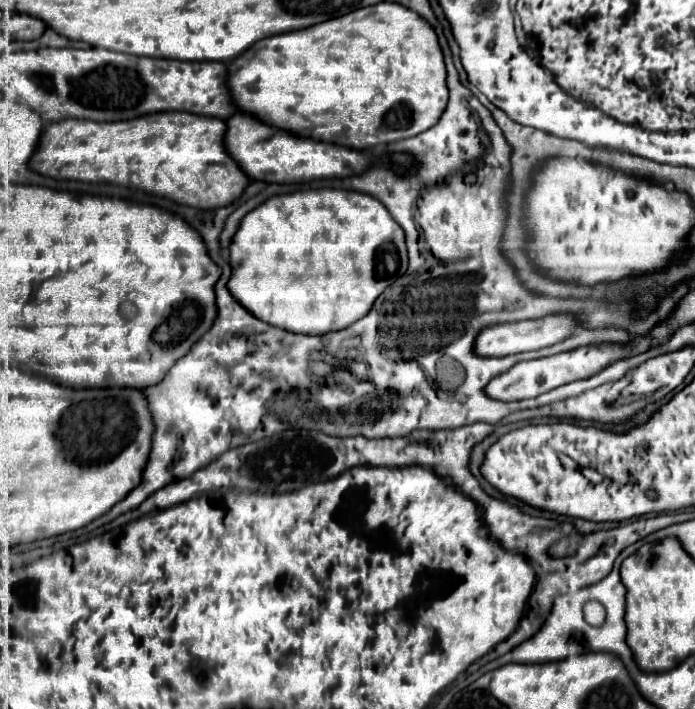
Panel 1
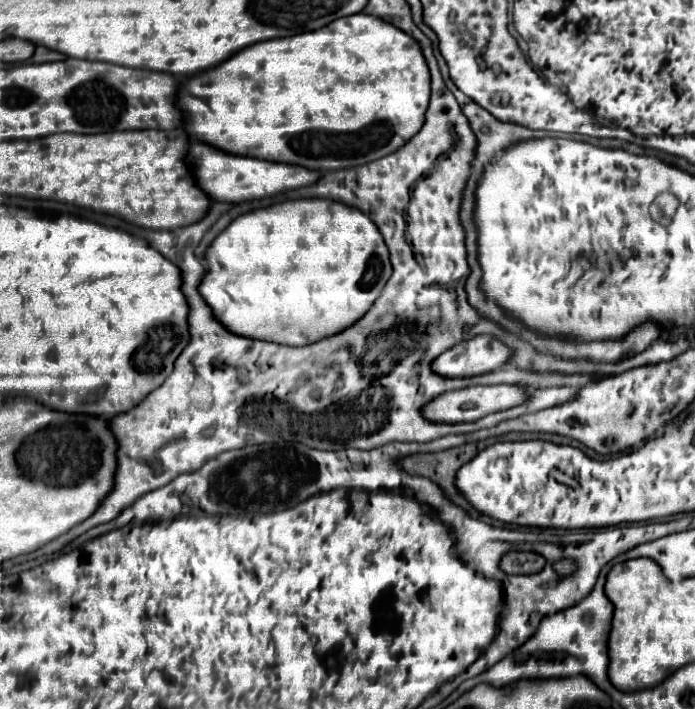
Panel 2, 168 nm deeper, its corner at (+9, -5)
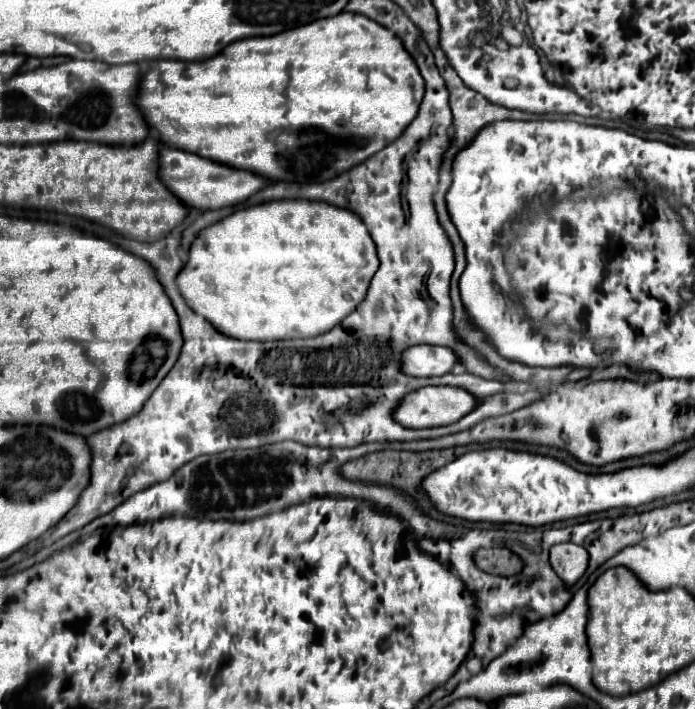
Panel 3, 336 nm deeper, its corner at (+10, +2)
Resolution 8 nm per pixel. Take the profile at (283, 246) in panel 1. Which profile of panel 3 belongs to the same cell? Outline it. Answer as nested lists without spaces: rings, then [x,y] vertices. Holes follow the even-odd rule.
[[[274,200],[274,202],[264,202],[264,204],[256,204],[256,206],[238,210],[226,216],[224,220],[204,228],[192,242],[190,254],[188,254],[186,264],[182,266],[182,272],[178,272],[178,286],[186,302],[194,308],[194,312],[206,318],[224,336],[234,336],[236,340],[256,340],[256,342],[286,340],[286,338],[314,338],[314,336],[328,332],[336,324],[340,324],[364,300],[370,280],[378,270],[378,264],[380,262],[376,256],[376,246],[364,222],[358,216],[354,216],[354,212],[336,208],[324,202],[312,202],[312,200]]]

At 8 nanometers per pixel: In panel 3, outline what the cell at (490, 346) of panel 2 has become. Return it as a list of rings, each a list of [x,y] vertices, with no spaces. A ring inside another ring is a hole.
[[[418,344],[402,352],[402,372],[408,376],[442,376],[452,370],[456,356],[448,348]]]

